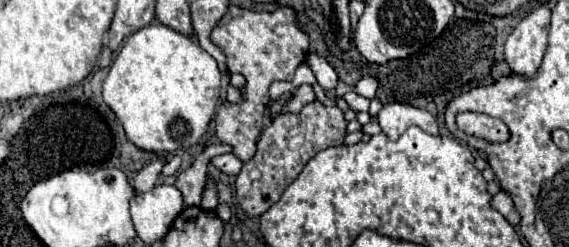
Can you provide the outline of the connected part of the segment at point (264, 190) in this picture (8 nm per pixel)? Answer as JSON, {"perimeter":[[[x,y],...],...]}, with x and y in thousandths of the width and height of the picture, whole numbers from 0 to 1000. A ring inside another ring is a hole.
{"perimeter":[[[561,409],[536,425],[522,466],[518,457],[483,466],[476,506],[459,538],[452,571],[448,636],[427,660],[427,684],[417,709],[413,757],[424,846],[438,879],[462,870],[480,822],[490,814],[497,765],[525,717],[525,692],[533,692],[547,636],[554,636],[561,611],[575,595],[603,579],[603,555],[610,547],[606,514],[610,490],[603,482],[603,449],[592,425],[571,433]]]}

